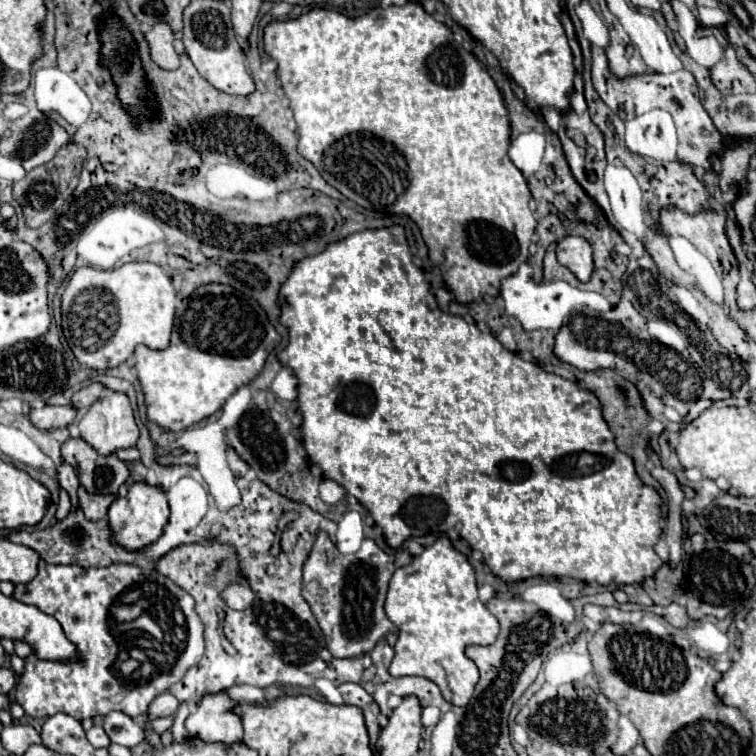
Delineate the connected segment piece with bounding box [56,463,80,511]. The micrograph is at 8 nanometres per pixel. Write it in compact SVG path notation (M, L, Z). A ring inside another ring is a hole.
M62 463L56 467L58 471L58 481L60 481L60 487L66 489L66 493L70 495L70 501L72 501L72 511L78 509L78 497L76 497L76 491L80 487L78 483L78 477L74 473L74 469L68 465L68 463Z

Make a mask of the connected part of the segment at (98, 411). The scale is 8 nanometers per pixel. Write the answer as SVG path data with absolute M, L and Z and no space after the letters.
M108 389L102 393L102 397L96 403L90 405L86 415L80 419L78 429L80 429L80 437L90 447L94 447L100 455L110 455L118 449L134 447L136 441L138 441L138 427L136 427L128 397L124 393L114 393L114 391L108 391Z

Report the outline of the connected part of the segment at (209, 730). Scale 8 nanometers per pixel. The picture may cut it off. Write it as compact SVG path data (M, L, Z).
M224 691L206 695L196 711L186 719L186 729L192 737L198 737L208 743L222 743L232 747L242 741L242 721L236 713L232 713L232 701Z

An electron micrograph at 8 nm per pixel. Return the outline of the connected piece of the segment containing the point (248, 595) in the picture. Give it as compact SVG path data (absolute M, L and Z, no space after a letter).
M238 581L238 583L230 583L228 587L224 587L222 597L224 597L224 601L226 601L228 607L238 609L238 611L250 607L250 603L254 601L254 593L252 593L252 589L250 589L248 585L244 585L242 581Z

